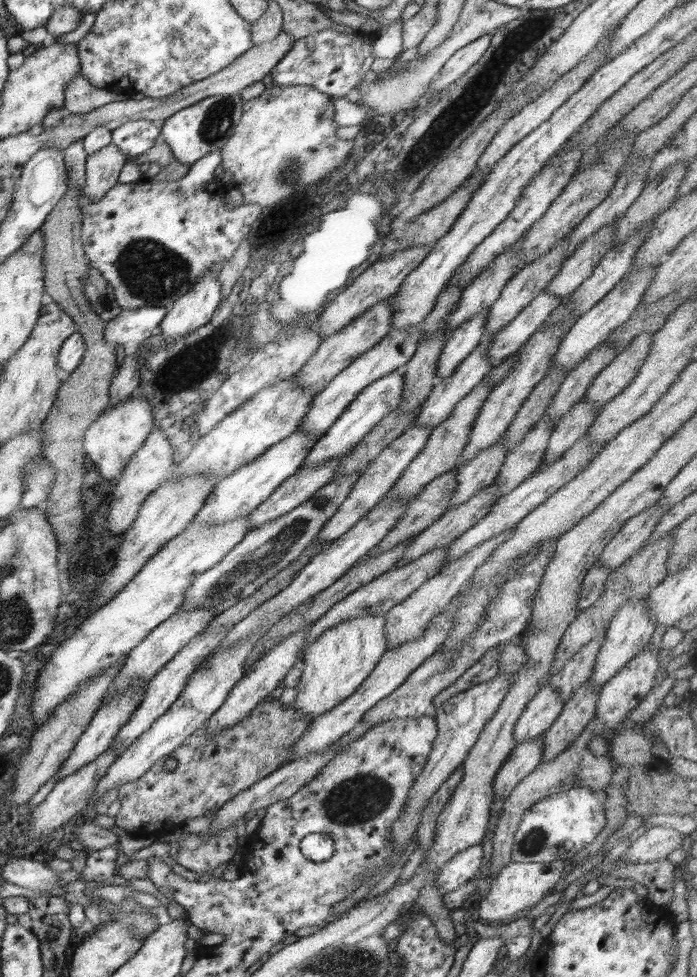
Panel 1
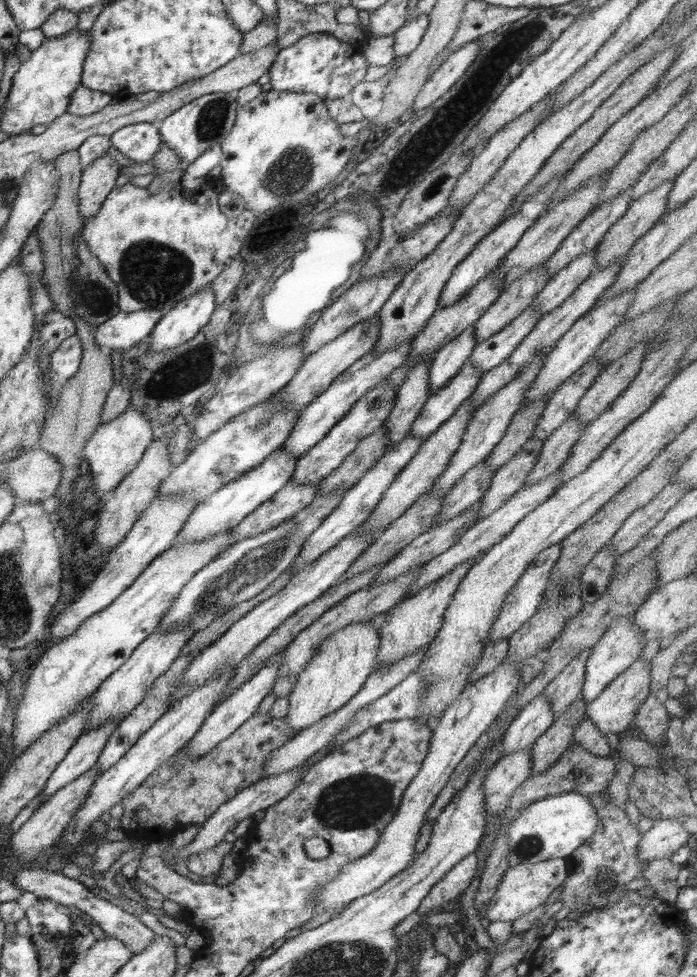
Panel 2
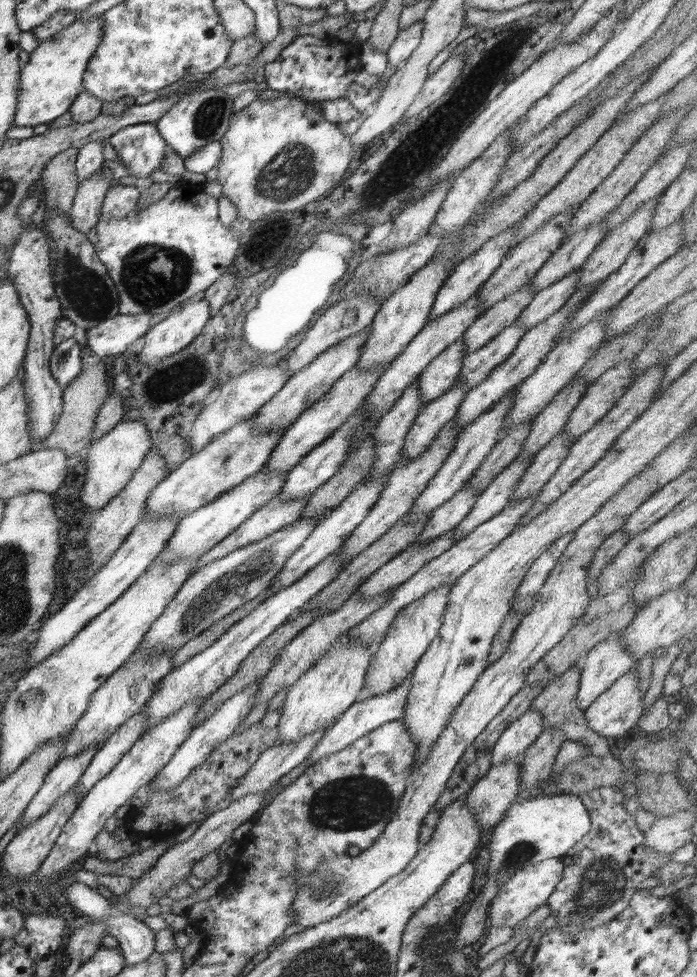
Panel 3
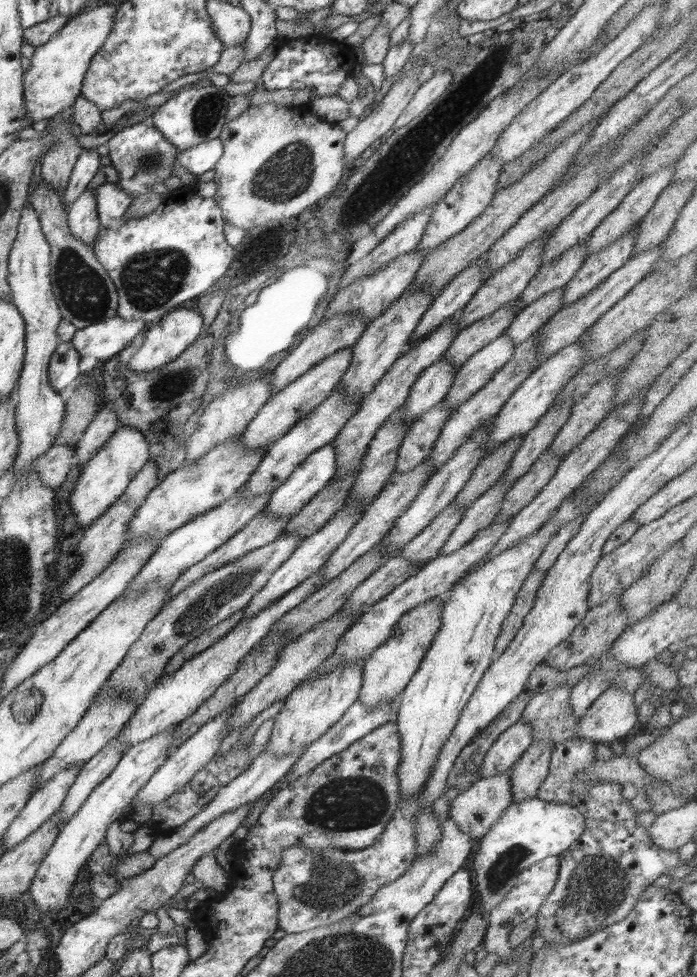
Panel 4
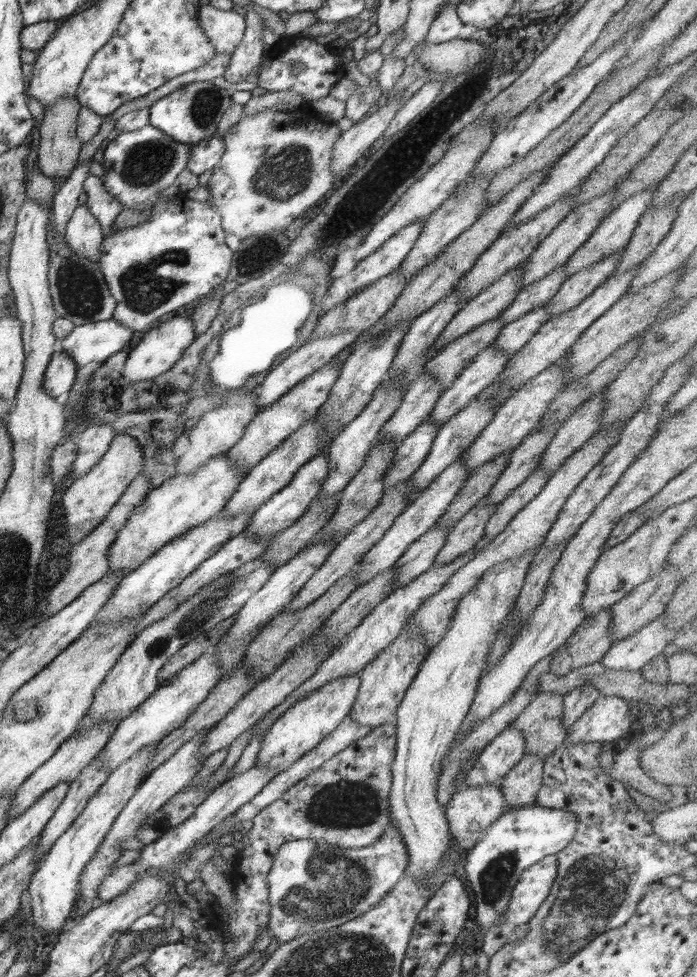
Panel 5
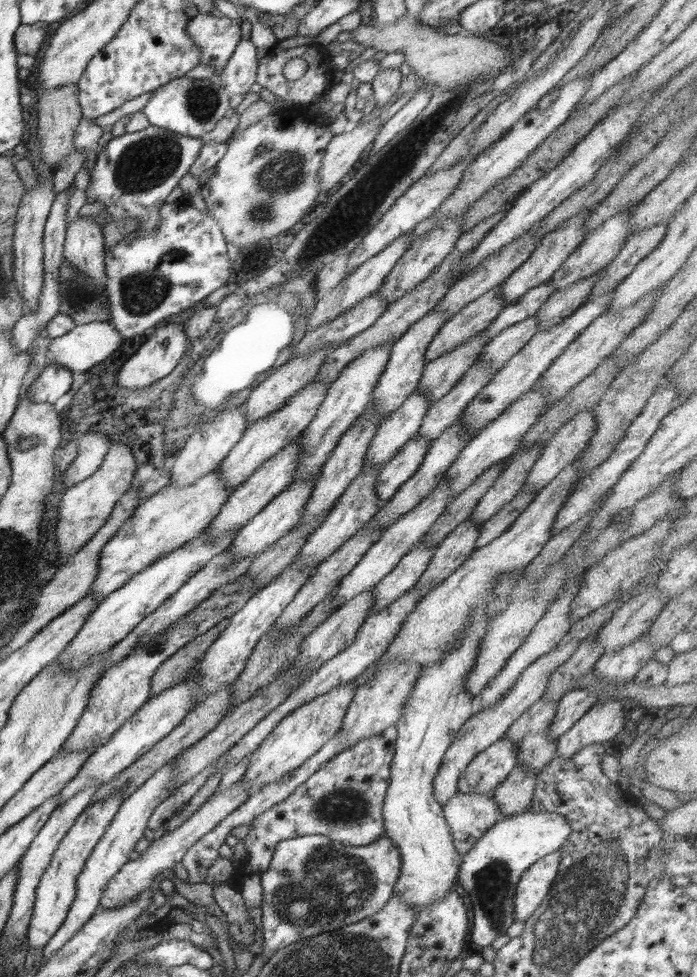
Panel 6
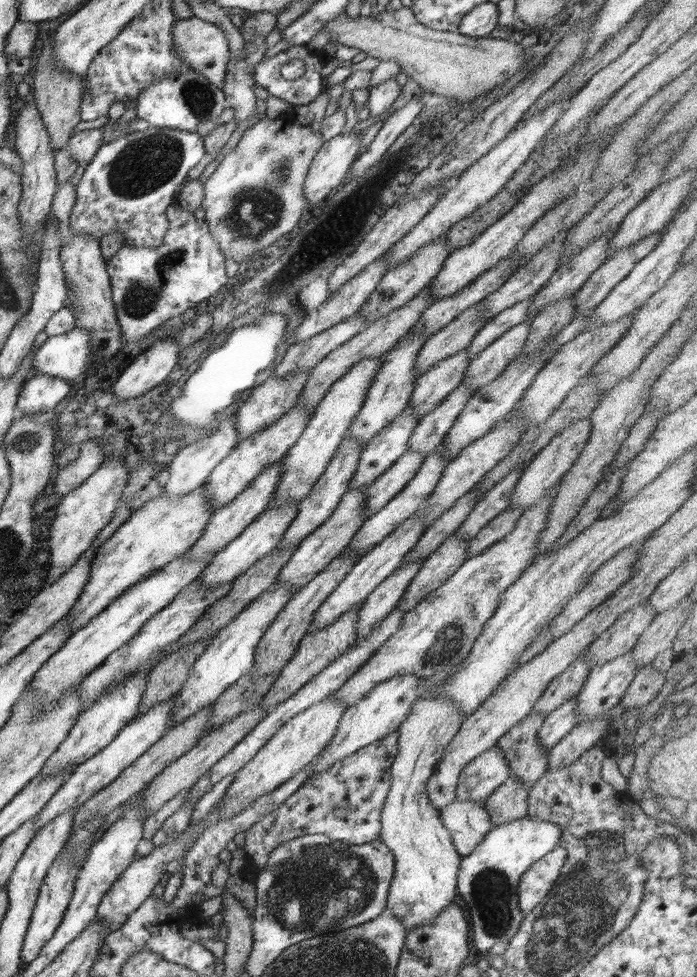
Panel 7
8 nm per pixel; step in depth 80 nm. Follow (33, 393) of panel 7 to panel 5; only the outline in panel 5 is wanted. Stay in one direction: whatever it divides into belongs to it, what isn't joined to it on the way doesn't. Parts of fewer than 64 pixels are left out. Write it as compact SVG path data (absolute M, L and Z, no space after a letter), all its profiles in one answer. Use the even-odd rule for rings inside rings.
M65 352L53 353L42 381L43 389L52 398L65 397L76 382L78 367Z

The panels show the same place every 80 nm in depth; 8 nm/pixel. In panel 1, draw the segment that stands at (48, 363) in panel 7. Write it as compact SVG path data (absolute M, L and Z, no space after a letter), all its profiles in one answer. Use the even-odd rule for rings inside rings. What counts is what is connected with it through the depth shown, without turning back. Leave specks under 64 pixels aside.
M163 306L123 310L105 324L106 340L128 348L140 346L148 338L157 334L159 324L167 312L168 310Z

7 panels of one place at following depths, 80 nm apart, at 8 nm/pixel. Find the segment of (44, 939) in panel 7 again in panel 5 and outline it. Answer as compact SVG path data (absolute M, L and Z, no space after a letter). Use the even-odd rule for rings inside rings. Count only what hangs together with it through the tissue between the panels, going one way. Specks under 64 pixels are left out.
M157 742L143 748L132 758L125 760L116 770L110 772L100 790L90 798L80 816L55 840L46 858L40 861L39 869L31 876L27 886L32 909L34 926L42 928L51 937L55 930L69 922L72 908L79 893L79 878L83 868L95 855L98 847L108 834L112 823L134 796L136 789L143 783L145 768L155 753Z

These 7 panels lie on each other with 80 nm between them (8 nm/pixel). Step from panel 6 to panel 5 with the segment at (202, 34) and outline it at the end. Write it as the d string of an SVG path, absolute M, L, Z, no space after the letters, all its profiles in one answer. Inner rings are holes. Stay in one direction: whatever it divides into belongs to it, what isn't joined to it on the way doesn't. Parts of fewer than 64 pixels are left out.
M210 4L199 8L199 25L214 45L216 54L232 53L242 42L246 32L245 18L236 11L223 11Z

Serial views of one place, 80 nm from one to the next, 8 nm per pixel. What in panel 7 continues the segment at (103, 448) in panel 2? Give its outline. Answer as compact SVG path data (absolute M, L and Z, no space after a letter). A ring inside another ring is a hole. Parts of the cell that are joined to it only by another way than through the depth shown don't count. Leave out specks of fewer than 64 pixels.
M118 458L106 459L98 470L84 481L84 484L72 490L62 497L61 503L56 507L57 517L52 522L50 532L50 567L45 587L60 580L60 576L70 571L70 567L78 561L80 555L92 547L94 540L100 535L100 531L114 519L114 512L120 505L122 490L127 485L128 469L124 468L124 462Z

